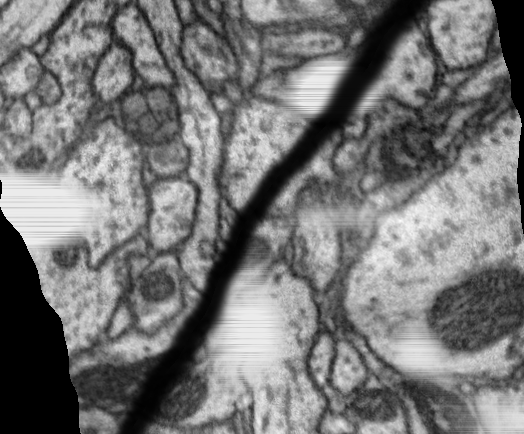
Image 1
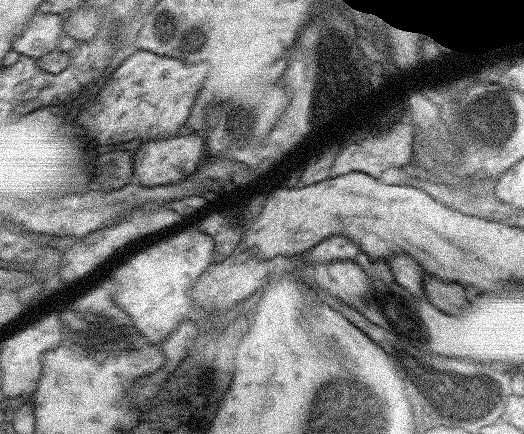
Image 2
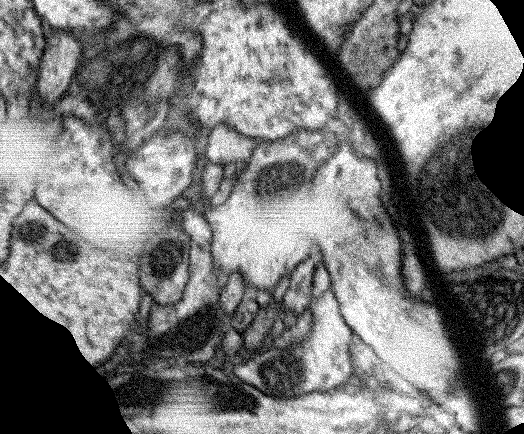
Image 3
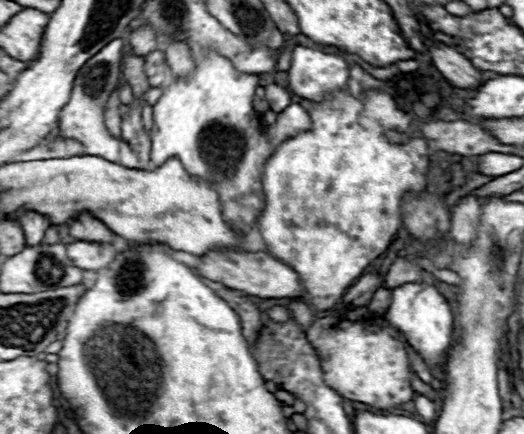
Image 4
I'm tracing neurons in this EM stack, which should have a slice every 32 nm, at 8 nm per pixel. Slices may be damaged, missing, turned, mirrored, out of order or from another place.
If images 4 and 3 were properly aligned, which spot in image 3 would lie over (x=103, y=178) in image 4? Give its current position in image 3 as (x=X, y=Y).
(x=358, y=297)

